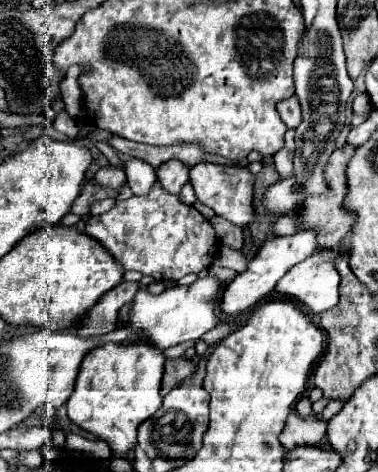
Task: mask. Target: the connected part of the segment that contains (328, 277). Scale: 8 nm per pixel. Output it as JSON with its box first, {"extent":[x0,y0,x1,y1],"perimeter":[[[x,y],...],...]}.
{"extent":[276,249,348,313],"perimeter":[[[318,249],[312,257],[308,257],[300,265],[294,265],[294,269],[290,269],[276,283],[276,291],[298,299],[306,307],[310,307],[314,313],[322,313],[322,311],[332,309],[338,303],[338,295],[340,295],[338,293],[338,289],[340,289],[340,273],[336,269],[336,261],[340,257],[348,257],[348,251],[340,251],[340,249]]]}

